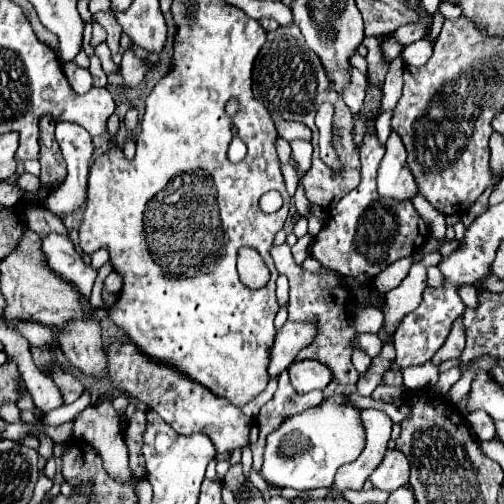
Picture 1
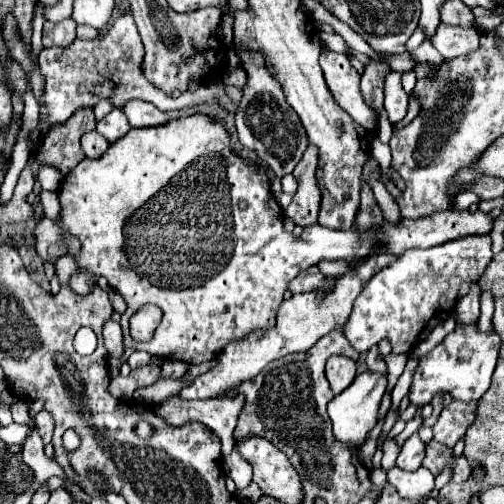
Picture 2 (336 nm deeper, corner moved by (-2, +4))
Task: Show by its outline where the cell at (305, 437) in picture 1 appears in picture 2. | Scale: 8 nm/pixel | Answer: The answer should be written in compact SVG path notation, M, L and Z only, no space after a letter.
M365 371L361 375L355 377L355 381L339 395L335 395L329 403L329 417L333 423L333 435L339 443L345 445L353 445L359 447L363 445L363 441L367 439L369 431L375 427L377 423L377 415L379 415L379 405L381 405L381 397L387 389L387 375L385 373L371 373Z

